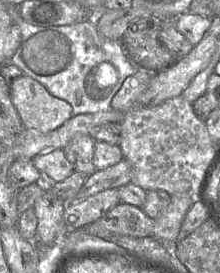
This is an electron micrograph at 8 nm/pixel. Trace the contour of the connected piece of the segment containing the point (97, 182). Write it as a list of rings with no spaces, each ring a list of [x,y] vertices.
[[[121,160],[118,164],[104,170],[95,171],[72,198],[63,201],[63,207],[67,208],[78,203],[98,192],[119,188],[131,183],[132,167],[126,160]]]

